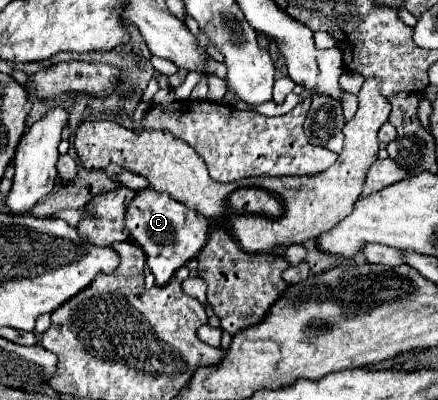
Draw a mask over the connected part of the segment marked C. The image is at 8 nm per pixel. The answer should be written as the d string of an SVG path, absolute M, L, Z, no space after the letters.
M152 188L136 192L134 202L130 202L126 208L124 224L132 240L146 252L146 266L152 270L158 286L168 284L178 268L186 266L200 254L200 250L206 246L212 226L208 218L202 218L198 212L184 208L184 204L178 204L178 200L172 196L154 192Z

